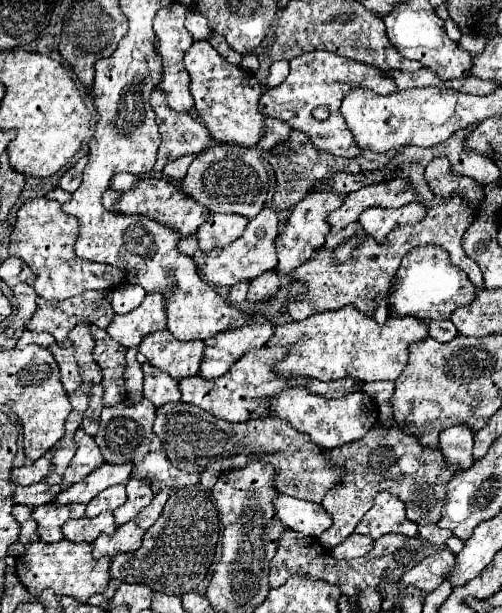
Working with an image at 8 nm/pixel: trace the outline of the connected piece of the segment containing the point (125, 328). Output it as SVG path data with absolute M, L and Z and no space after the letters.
M147 294L143 304L139 308L135 308L133 312L125 314L125 316L115 316L113 322L107 328L107 334L117 340L121 346L129 348L129 346L139 346L141 338L155 332L155 330L165 330L165 308L163 308L163 298L159 294Z

